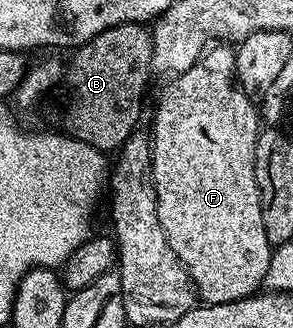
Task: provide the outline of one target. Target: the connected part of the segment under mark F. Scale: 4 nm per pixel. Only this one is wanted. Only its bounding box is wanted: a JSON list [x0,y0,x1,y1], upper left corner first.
[151,44,274,306]

